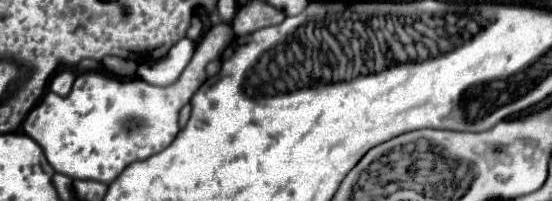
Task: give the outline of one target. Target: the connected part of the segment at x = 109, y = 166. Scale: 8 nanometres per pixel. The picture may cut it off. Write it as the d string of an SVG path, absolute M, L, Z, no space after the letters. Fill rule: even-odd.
M230 24L212 26L198 42L198 48L172 86L154 86L140 78L114 78L100 72L82 72L76 76L68 96L54 92L28 112L22 130L36 140L50 166L70 178L98 180L110 184L128 164L162 152L178 134L178 112L206 80L206 64L218 60L224 48L234 40Z

